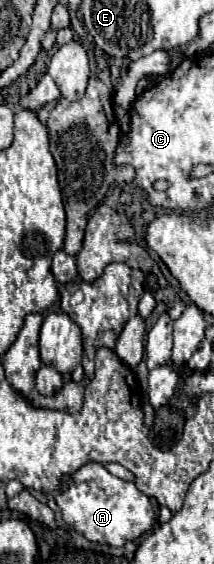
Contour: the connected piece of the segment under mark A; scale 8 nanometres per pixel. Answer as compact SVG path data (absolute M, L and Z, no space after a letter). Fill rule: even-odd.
M89 461L79 471L75 471L65 489L55 491L55 503L61 511L61 521L81 533L93 543L107 543L113 547L123 547L127 541L139 539L143 533L151 531L155 523L155 511L145 493L141 493L135 483L127 483L111 475L101 463Z

